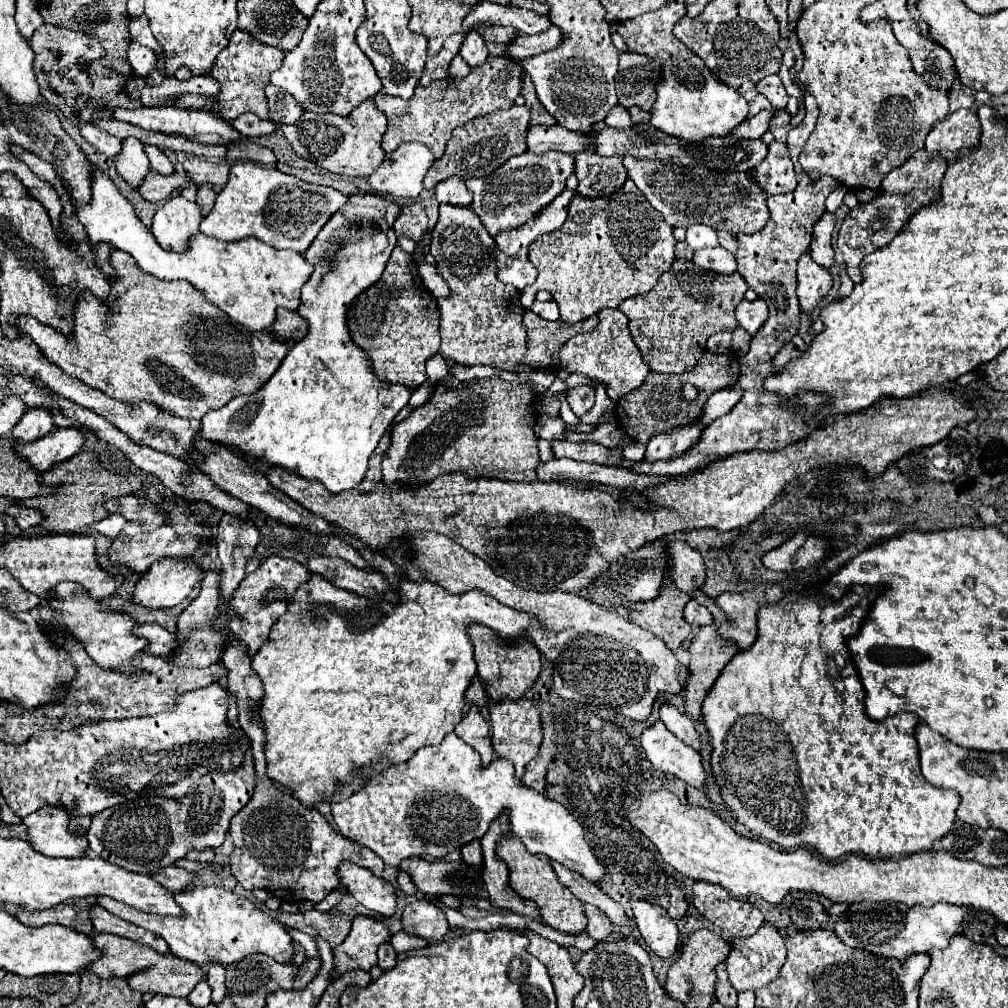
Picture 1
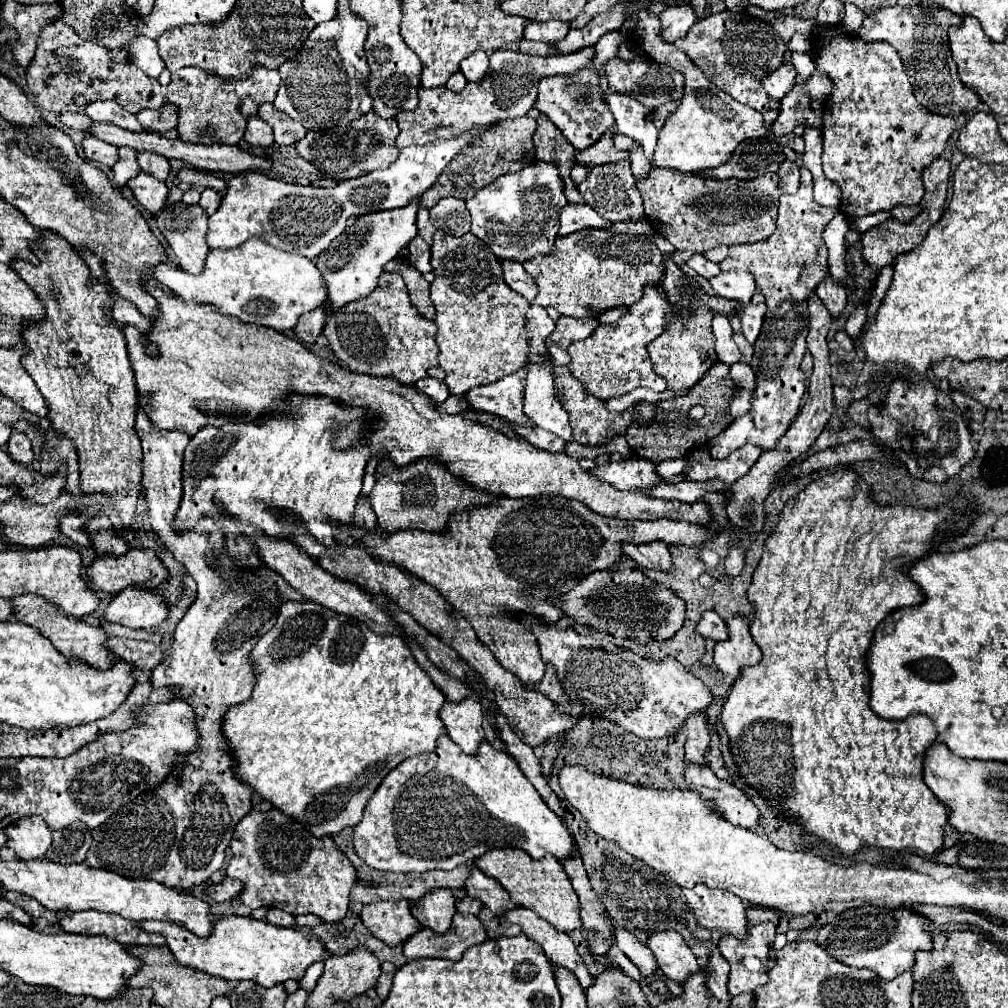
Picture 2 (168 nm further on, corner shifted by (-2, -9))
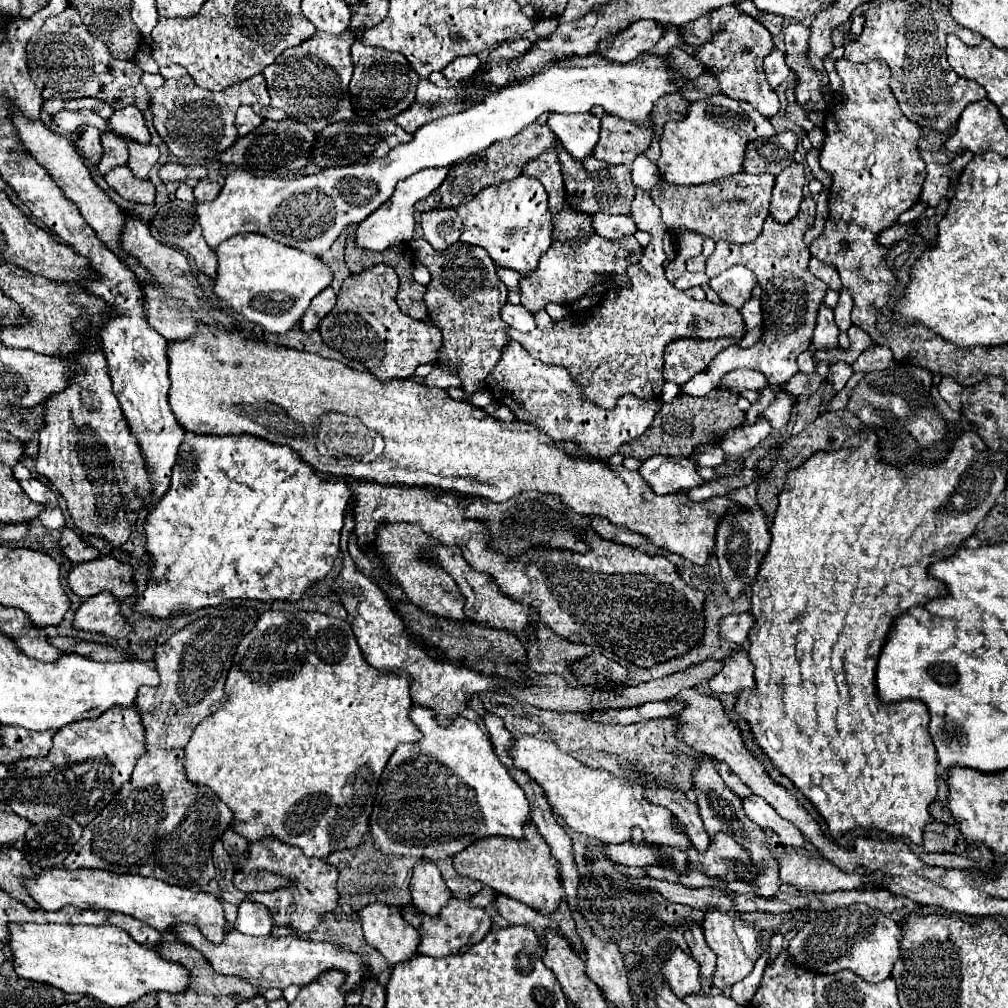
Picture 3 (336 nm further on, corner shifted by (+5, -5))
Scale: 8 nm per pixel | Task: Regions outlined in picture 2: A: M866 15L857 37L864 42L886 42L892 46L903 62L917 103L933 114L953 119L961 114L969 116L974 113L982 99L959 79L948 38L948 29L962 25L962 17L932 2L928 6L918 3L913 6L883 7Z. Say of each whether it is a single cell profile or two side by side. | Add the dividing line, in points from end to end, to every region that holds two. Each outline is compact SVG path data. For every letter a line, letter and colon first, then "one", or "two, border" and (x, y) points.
A: one

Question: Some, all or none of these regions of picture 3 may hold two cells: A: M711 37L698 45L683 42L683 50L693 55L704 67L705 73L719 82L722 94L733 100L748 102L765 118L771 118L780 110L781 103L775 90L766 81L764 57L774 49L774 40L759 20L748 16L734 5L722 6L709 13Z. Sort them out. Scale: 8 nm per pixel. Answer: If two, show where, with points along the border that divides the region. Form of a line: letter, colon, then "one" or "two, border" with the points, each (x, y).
A: one

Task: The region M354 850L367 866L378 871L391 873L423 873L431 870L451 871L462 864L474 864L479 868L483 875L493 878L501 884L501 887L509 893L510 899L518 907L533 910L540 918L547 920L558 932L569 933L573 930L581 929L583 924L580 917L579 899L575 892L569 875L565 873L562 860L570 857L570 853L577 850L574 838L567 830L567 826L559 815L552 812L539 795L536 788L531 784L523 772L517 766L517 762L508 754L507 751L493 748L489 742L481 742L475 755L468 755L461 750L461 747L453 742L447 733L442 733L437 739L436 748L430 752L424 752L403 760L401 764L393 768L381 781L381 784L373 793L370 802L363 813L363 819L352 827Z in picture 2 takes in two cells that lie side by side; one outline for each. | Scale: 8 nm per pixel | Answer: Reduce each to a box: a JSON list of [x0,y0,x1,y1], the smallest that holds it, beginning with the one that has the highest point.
[[352,733,577,873],[473,848,581,933]]

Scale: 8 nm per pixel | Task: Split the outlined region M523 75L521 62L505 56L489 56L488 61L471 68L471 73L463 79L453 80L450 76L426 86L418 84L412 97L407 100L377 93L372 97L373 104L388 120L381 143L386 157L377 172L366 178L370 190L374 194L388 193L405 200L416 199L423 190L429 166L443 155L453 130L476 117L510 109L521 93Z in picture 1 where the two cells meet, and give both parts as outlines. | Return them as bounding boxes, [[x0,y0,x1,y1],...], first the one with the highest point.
[[372,56,523,158],[366,142,436,200]]

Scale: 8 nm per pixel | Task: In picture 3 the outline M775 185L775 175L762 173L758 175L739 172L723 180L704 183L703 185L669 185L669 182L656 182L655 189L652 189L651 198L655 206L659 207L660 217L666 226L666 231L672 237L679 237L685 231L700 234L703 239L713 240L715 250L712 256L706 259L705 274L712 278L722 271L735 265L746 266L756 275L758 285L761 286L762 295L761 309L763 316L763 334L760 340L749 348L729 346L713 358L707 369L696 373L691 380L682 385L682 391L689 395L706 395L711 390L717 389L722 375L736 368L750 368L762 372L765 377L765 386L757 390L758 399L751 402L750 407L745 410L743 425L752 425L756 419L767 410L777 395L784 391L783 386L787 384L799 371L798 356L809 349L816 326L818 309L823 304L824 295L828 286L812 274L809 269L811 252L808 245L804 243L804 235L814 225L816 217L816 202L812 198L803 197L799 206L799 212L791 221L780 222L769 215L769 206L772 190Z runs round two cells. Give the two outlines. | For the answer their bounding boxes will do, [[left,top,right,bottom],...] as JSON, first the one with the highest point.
[[650,171,775,244],[682,197,828,425]]

